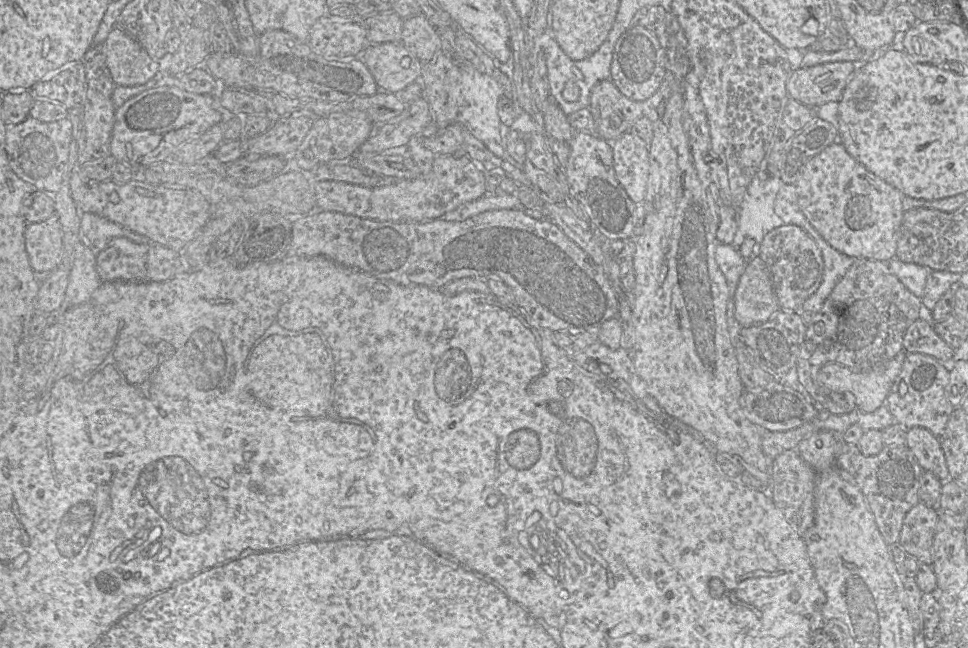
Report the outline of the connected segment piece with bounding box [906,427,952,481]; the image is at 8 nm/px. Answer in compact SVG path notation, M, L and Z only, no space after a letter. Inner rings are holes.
M922 427L907 429L906 446L924 471L932 472L941 481L952 480L946 465L940 440Z

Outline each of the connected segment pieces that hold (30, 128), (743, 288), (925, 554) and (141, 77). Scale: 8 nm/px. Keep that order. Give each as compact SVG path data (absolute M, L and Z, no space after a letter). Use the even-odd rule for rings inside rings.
M32 117L7 125L5 150L13 172L34 185L38 191L57 192L70 174L70 145L73 139L71 120L66 117L53 122L42 122Z
M760 257L746 263L733 302L734 317L741 327L761 324L781 309L767 266Z
M918 503L906 514L898 543L909 556L913 556L932 566L932 545L939 512Z
M114 26L104 44L106 65L114 84L137 86L150 81L160 70L159 60L153 59L146 50L119 27Z

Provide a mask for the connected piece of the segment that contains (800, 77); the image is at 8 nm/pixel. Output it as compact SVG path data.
M835 61L795 69L786 83L788 95L811 107L839 102L855 67L850 61Z

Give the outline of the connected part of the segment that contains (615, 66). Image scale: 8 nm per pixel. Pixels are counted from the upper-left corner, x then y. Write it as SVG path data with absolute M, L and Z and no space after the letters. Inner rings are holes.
M643 26L629 27L617 40L610 66L610 79L627 98L643 101L660 87L664 76L665 51L660 39Z

